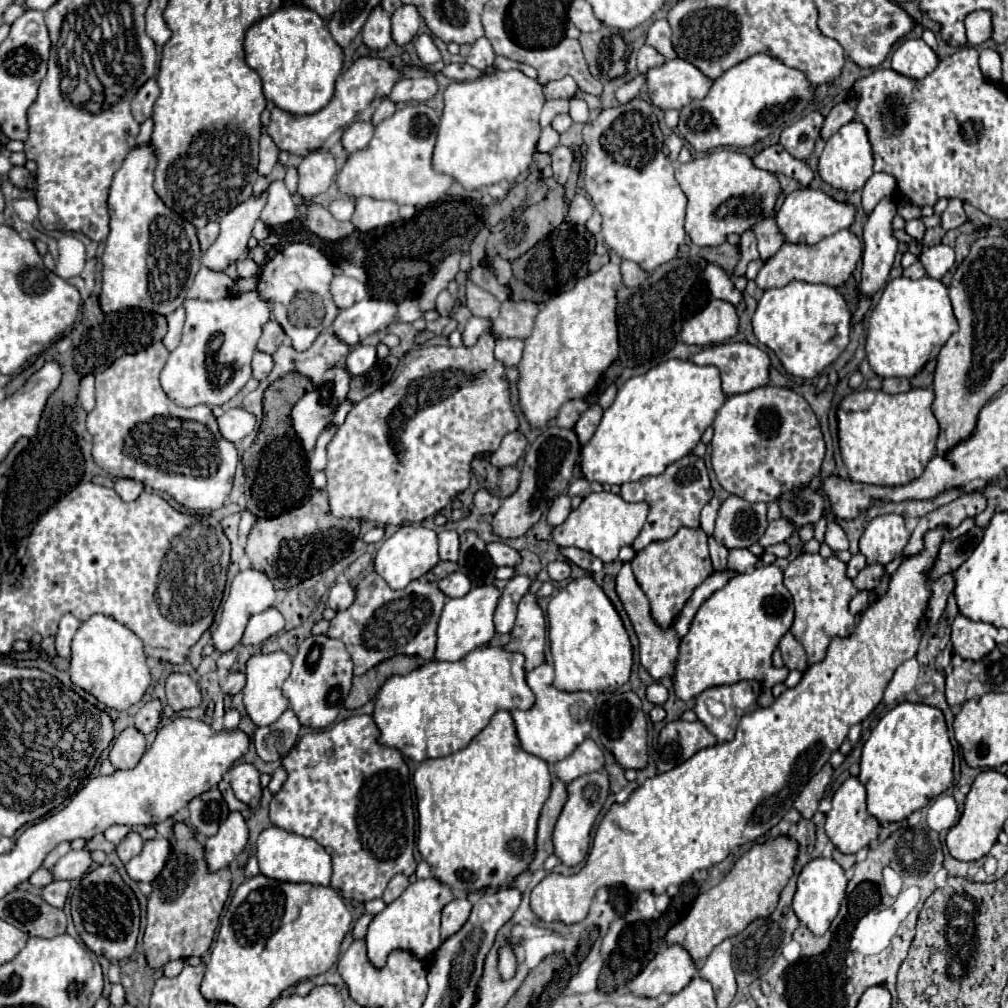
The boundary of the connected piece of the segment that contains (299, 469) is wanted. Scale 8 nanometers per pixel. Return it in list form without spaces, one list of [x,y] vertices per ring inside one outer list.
[[[289,372],[281,376],[265,390],[261,430],[257,432],[257,438],[251,448],[243,454],[245,478],[249,488],[247,508],[257,518],[277,516],[289,508],[301,506],[311,496],[311,474],[307,468],[307,454],[301,448],[301,440],[297,440],[297,434],[293,432],[293,422],[289,420],[293,404],[297,404],[297,400],[309,390],[313,390],[311,378],[299,372]]]

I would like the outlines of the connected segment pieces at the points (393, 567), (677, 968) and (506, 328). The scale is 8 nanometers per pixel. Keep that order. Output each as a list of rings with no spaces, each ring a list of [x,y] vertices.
[[[401,526],[391,538],[387,538],[383,542],[383,546],[379,548],[377,556],[375,556],[375,572],[379,576],[385,578],[385,582],[393,588],[393,590],[401,590],[405,588],[411,580],[421,578],[423,574],[427,574],[437,562],[439,562],[439,554],[437,554],[437,532],[429,530],[425,526]]]
[[[661,946],[657,956],[629,982],[627,990],[639,998],[657,998],[663,992],[677,994],[689,984],[689,980],[695,976],[695,972],[697,972],[697,966],[693,964],[691,956],[681,946]]]
[[[507,300],[501,304],[499,318],[493,322],[493,332],[499,338],[521,338],[525,340],[531,330],[539,308],[535,302],[513,302]]]

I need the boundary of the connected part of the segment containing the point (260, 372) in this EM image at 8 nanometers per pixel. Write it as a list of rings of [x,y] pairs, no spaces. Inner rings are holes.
[[[255,352],[251,366],[253,366],[253,376],[257,380],[265,380],[273,370],[273,356],[267,352]]]

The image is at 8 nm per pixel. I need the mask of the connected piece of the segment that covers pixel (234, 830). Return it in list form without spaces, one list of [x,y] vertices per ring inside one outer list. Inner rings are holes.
[[[231,812],[229,818],[221,824],[219,832],[205,842],[207,864],[209,870],[225,868],[245,846],[249,840],[249,828],[241,812]]]

